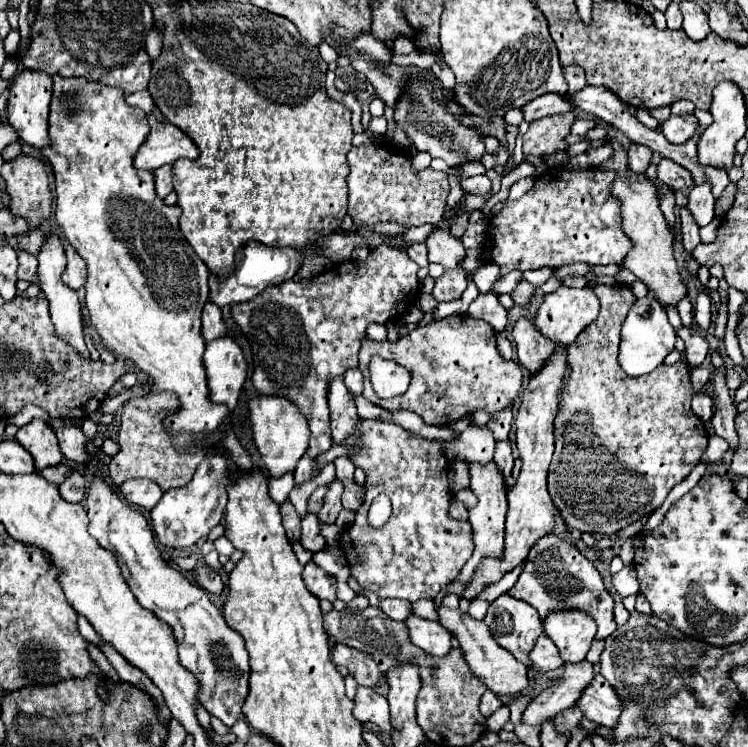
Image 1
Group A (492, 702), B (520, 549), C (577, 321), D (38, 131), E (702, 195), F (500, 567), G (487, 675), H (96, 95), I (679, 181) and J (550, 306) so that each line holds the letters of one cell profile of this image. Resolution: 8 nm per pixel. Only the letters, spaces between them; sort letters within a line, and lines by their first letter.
A
B F
C J
D
E
G
H
I

